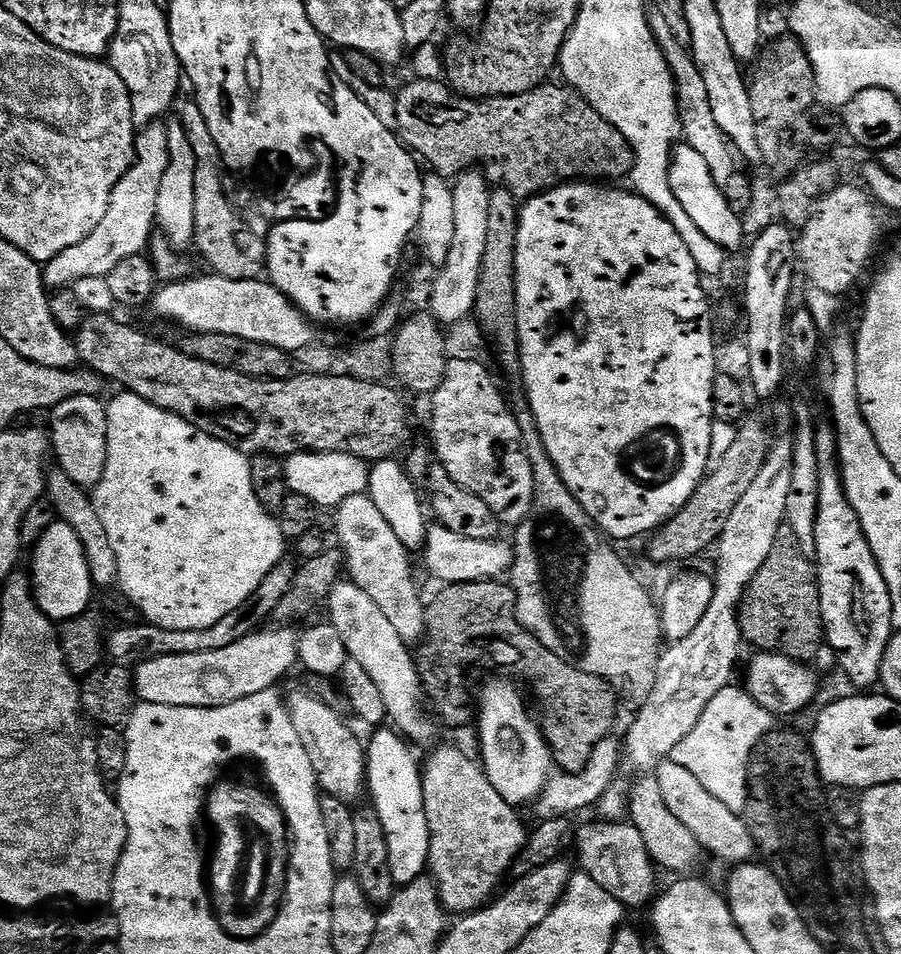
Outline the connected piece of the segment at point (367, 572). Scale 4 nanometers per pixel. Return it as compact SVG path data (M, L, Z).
M366 494L346 498L346 502L342 502L339 508L335 509L334 516L336 516L336 536L340 539L338 548L346 561L347 575L352 575L349 576L351 583L366 590L366 594L370 594L370 598L374 598L378 610L382 610L382 614L386 614L386 618L390 618L394 630L398 630L398 634L402 634L402 638L407 644L412 646L415 645L415 640L423 641L426 636L426 604L425 601L420 601L420 592L416 589L415 578L412 577L412 564L408 561L409 549L404 548L402 542L398 542L398 534L394 534L394 530L390 530L390 522L386 522L386 518L382 518L378 506L374 506L374 502Z

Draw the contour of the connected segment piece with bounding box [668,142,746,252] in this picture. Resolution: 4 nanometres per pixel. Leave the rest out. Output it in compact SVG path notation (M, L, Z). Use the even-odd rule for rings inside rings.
M687 142L677 143L673 147L669 159L668 177L670 188L681 203L682 210L693 219L694 226L697 226L706 238L726 252L738 249L743 241L743 244L745 243L746 235L743 232L741 217L730 210L723 189L714 182L713 174L710 173L702 154L690 147Z

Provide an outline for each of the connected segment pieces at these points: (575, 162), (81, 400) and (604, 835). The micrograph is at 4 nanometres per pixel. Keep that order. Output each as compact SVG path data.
M413 79L411 83L395 93L398 118L394 131L401 144L425 165L428 163L435 175L455 178L466 166L479 166L488 177L489 185L505 188L517 198L527 198L547 188L556 188L562 182L620 182L631 173L632 147L618 129L610 126L610 122L571 86L545 82L526 94L474 100L457 96L440 80Z
M94 396L66 398L56 408L51 409L52 432L50 431L50 448L59 471L65 472L80 488L91 490L98 482L102 482L102 474L106 470L106 430L108 429L108 409L103 399Z
M599 822L588 824L577 831L574 836L574 853L580 859L579 867L602 886L625 909L640 908L643 904L651 905L656 890L657 865L646 850L646 842L642 842L642 834L630 822Z

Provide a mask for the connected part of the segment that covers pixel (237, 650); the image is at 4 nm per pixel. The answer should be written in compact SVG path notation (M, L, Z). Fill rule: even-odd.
M268 626L222 650L206 650L206 654L172 654L142 662L134 669L132 687L136 690L137 701L145 704L221 708L275 689L276 683L292 667L297 667L299 654L300 638L295 627Z

